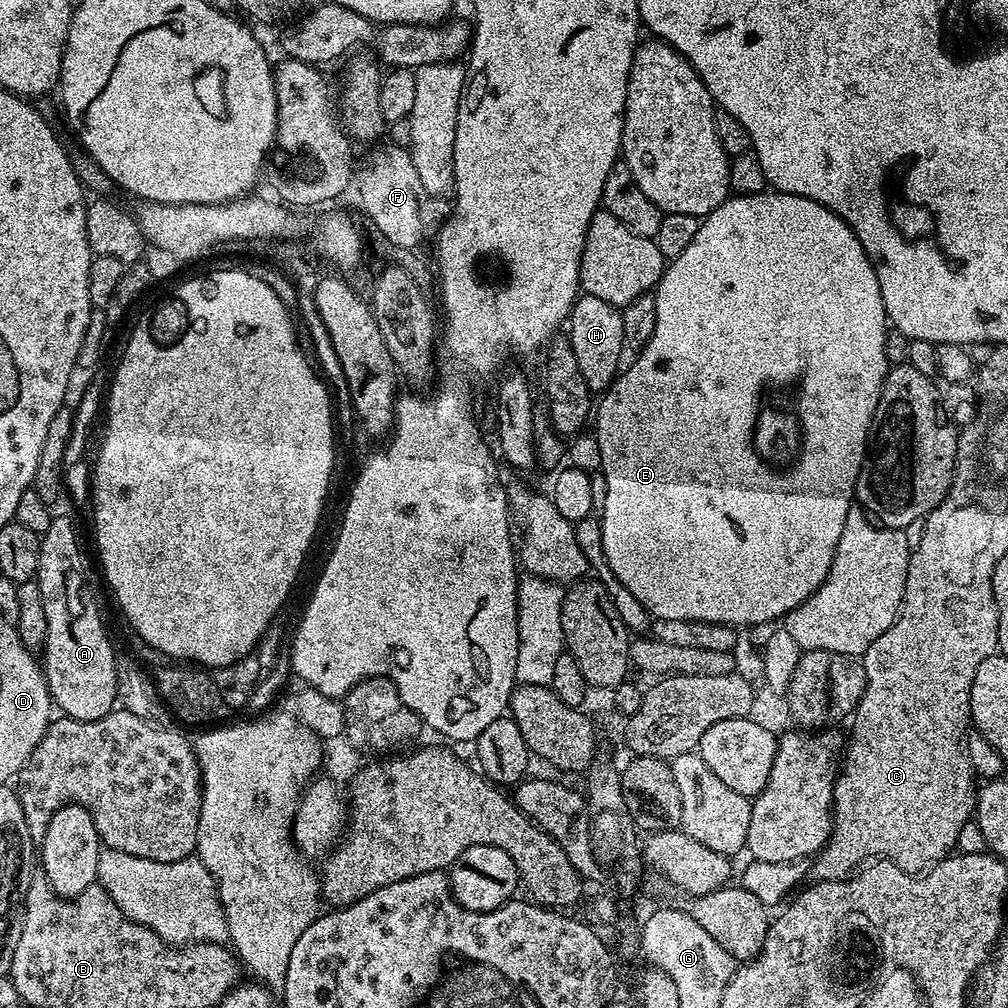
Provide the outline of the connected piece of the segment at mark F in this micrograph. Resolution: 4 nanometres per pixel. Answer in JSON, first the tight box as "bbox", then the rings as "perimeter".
{"bbox":[343,142,453,247],"perimeter":[[[386,142],[377,145],[355,165],[343,201],[360,210],[369,220],[371,227],[389,238],[396,246],[419,247],[424,236],[426,220],[432,215],[438,222],[448,219],[453,203],[447,197],[432,197],[426,194],[422,178],[414,167],[411,151]]]}

